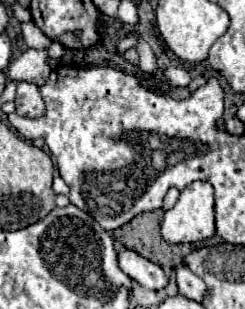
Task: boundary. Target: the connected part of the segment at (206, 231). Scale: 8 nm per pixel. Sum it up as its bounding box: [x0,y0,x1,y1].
[162,181,214,243]

